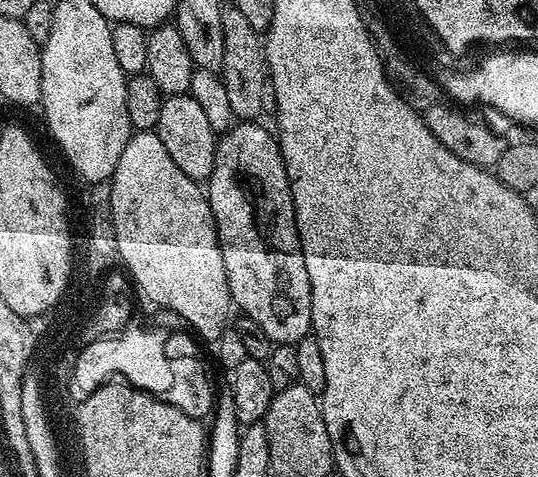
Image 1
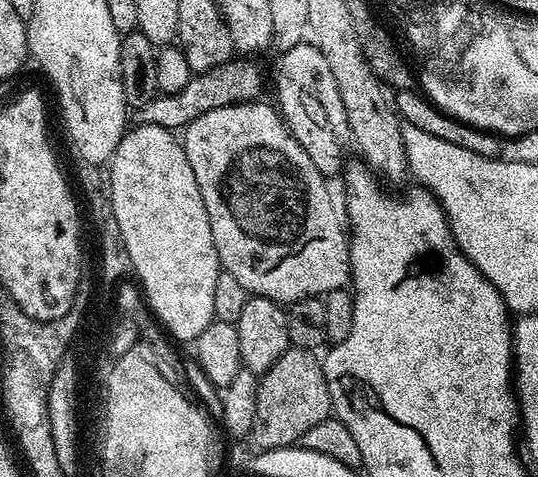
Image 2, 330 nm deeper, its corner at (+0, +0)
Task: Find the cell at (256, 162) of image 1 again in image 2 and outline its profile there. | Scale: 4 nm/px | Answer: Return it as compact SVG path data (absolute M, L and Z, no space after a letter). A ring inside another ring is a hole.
M249 102L246 104L231 104L222 106L218 110L206 110L202 118L194 118L188 127L183 129L182 143L186 162L190 162L190 170L194 170L194 178L198 182L198 190L202 194L202 202L206 206L206 218L210 218L210 234L214 238L214 246L218 250L221 269L230 274L241 284L247 292L254 296L270 298L281 306L297 304L299 300L305 300L311 296L323 298L328 292L339 288L348 288L352 267L348 257L348 237L345 225L342 223L342 216L336 213L336 204L328 193L328 184L325 173L310 162L310 154L302 150L300 143L292 137L290 130L284 125L284 119L280 117L279 111L271 103L260 104L261 102Z

